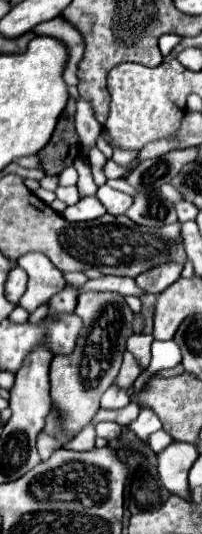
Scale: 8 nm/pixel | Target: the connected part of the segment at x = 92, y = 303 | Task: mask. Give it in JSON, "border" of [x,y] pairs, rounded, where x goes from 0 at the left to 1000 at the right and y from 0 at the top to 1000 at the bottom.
{"border":[[[436,545],[386,556],[376,590],[396,590],[416,597],[416,620],[396,624],[376,657],[356,665],[307,665],[307,669],[257,672],[257,684],[248,684],[248,743],[257,743],[248,773],[287,781],[297,807],[327,818],[376,818],[485,773],[505,736],[554,721],[564,706],[584,702],[584,691],[604,680],[604,657],[624,654],[624,635],[653,627],[653,590],[663,586],[644,582],[644,575],[624,571],[604,552]]]}

